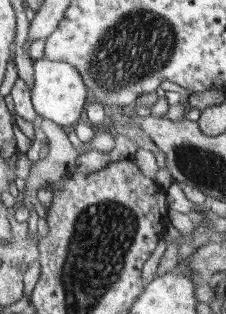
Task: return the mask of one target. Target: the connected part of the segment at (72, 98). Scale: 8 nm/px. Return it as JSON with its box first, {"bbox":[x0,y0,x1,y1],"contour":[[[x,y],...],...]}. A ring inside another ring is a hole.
{"bbox":[31,59,86,126],"contour":[[[40,59],[34,64],[34,87],[31,98],[36,114],[40,114],[46,120],[52,120],[62,126],[74,124],[80,118],[84,100],[86,100],[86,84],[78,72],[78,68],[73,65]]]}

